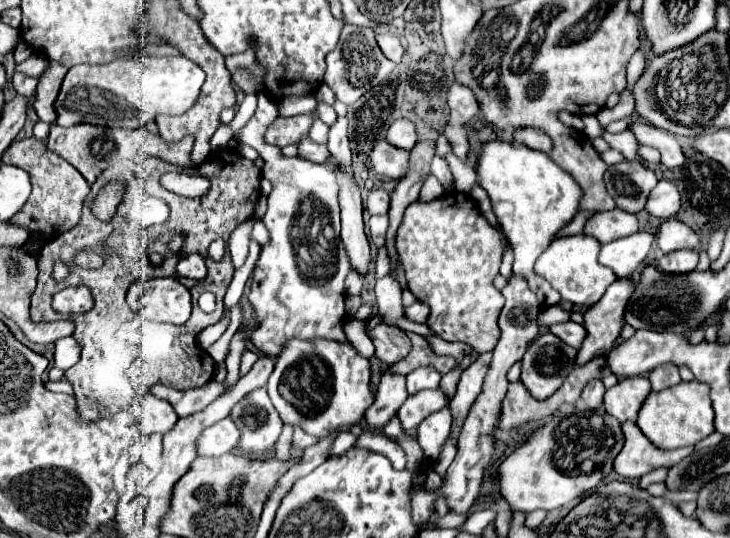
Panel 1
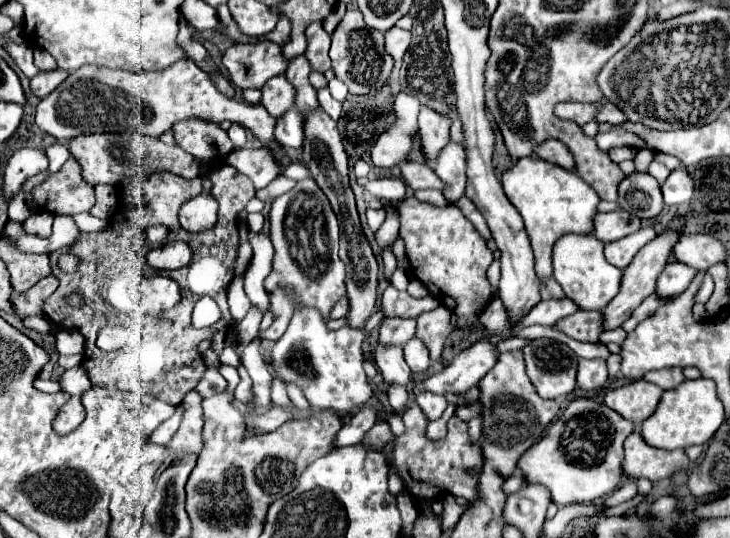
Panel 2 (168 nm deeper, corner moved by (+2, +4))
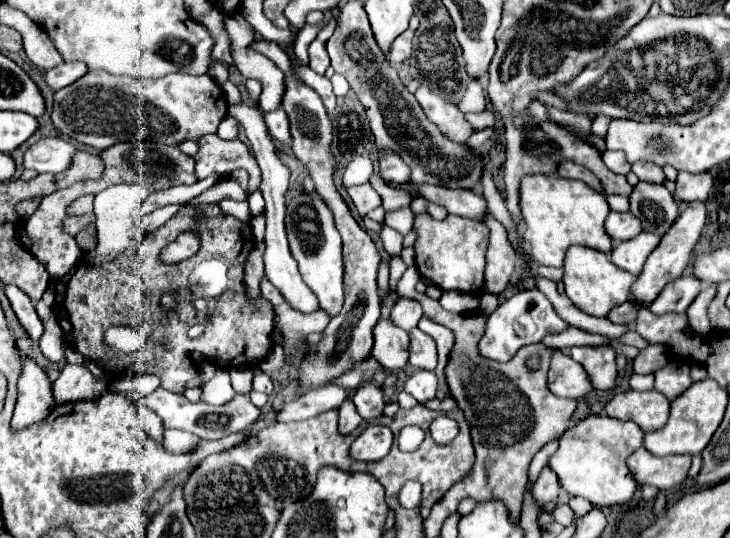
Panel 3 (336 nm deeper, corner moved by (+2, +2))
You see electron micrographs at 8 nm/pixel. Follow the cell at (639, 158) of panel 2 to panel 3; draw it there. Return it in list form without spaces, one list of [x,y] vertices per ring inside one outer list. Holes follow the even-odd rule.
[[[635,162],[633,172],[639,176],[639,180],[649,180],[649,182],[657,182],[657,184],[663,182],[663,178],[665,178],[661,166],[649,164],[649,162]]]

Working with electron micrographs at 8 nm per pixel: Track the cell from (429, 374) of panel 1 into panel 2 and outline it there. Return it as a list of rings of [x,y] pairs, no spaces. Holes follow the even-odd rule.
[[[411,338],[405,342],[405,360],[409,364],[409,368],[413,372],[425,372],[429,368],[429,354],[427,354],[427,346],[423,346],[423,342],[419,342],[419,338]]]

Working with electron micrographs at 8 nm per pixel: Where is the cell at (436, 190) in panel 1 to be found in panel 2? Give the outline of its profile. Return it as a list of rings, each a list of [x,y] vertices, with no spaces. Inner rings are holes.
[[[417,190],[415,198],[421,202],[427,202],[427,204],[433,204],[433,206],[441,206],[441,208],[451,204],[451,202],[447,202],[447,198],[443,198],[443,194],[439,190]]]

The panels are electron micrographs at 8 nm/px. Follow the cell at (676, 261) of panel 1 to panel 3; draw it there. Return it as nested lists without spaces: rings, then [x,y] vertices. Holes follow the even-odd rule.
[[[679,276],[671,280],[663,292],[649,304],[649,310],[655,314],[663,312],[685,312],[695,296],[701,292],[701,282],[695,276]]]

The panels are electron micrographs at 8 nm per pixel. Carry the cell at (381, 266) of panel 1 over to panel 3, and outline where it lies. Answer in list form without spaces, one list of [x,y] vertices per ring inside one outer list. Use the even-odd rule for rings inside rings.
[[[377,172],[371,176],[369,182],[371,182],[371,186],[379,192],[381,200],[383,200],[383,208],[385,208],[385,212],[393,212],[393,210],[399,210],[399,208],[411,204],[411,196],[409,196],[409,192],[387,186],[387,184],[383,182],[383,178],[381,178]]]

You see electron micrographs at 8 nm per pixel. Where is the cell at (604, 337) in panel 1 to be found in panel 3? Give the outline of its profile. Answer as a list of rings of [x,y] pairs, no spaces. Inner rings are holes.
[[[691,202],[687,206],[687,210],[675,220],[675,224],[669,228],[667,234],[663,234],[659,246],[649,254],[643,270],[639,272],[639,276],[635,278],[633,286],[631,286],[631,300],[635,304],[651,304],[659,292],[665,288],[667,282],[675,280],[677,276],[681,276],[681,272],[685,270],[685,266],[689,264],[689,258],[691,258],[691,252],[701,236],[701,230],[703,230],[703,224],[705,224],[705,218],[707,218],[707,212],[705,212],[705,204],[703,202]]]

